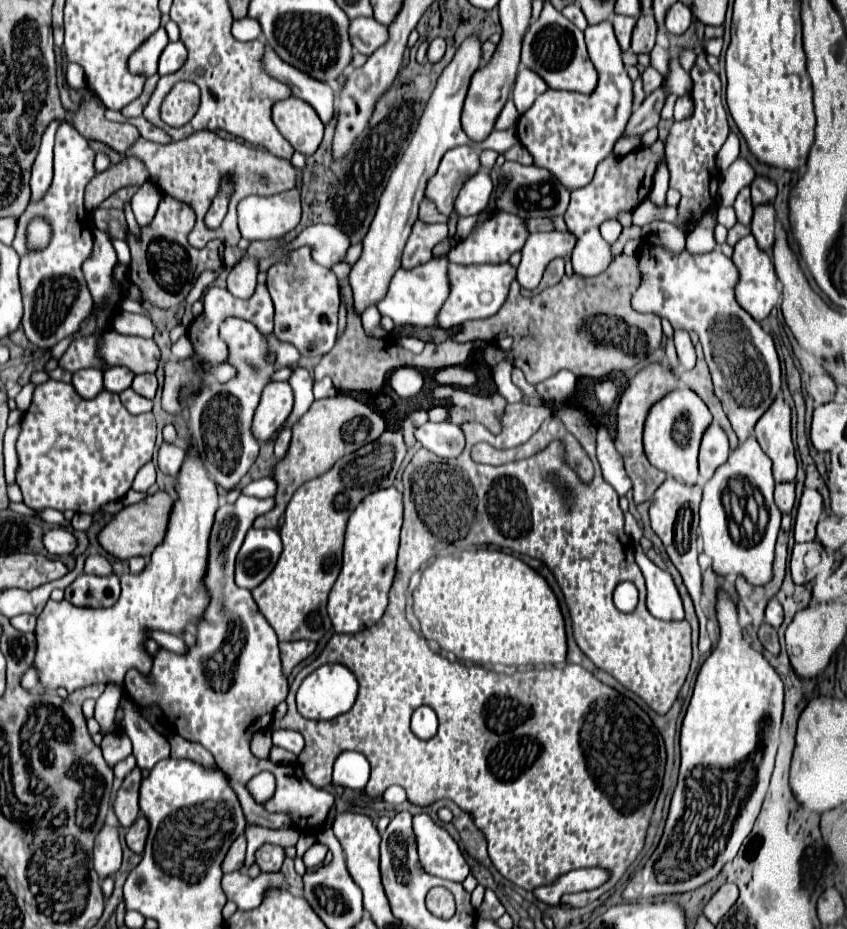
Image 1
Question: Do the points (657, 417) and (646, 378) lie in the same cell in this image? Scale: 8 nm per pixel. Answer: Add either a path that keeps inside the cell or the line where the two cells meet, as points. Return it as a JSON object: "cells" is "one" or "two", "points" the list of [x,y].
{"cells":"two","points":[[646,455],[643,447],[643,429],[647,413],[655,403],[658,403],[658,400],[661,400],[668,392],[677,390],[680,385]]}

